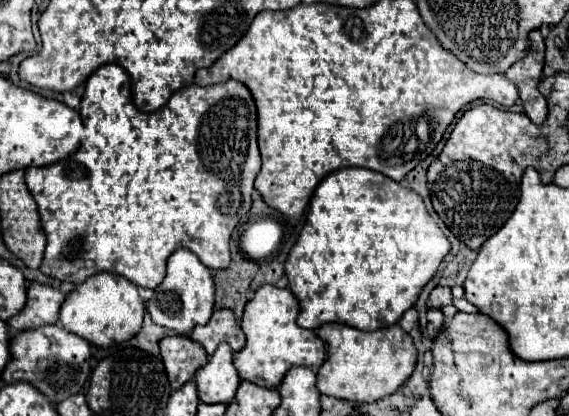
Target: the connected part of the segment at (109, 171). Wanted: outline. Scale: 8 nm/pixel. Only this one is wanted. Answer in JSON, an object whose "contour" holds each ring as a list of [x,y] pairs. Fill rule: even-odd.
{"contour":[[[114,63],[110,65],[102,65],[98,67],[98,71],[94,71],[88,81],[86,81],[86,89],[82,95],[82,107],[80,107],[80,115],[86,127],[86,137],[80,145],[80,149],[76,153],[72,153],[70,157],[54,163],[54,165],[44,165],[44,167],[28,167],[26,169],[26,185],[32,193],[32,197],[38,203],[38,213],[40,213],[40,221],[42,221],[42,229],[46,233],[48,245],[46,245],[46,253],[44,253],[44,263],[42,263],[42,271],[50,277],[56,277],[60,281],[70,281],[74,285],[82,283],[86,277],[100,273],[100,271],[108,271],[108,273],[118,273],[126,279],[130,279],[132,283],[136,283],[138,287],[148,287],[148,289],[156,289],[164,275],[166,275],[166,259],[176,251],[176,249],[190,249],[192,253],[198,255],[198,259],[210,267],[210,269],[226,269],[230,265],[230,235],[234,231],[234,227],[250,213],[250,205],[252,205],[252,191],[254,191],[254,179],[260,171],[260,151],[258,151],[258,111],[256,111],[256,103],[252,93],[248,91],[248,87],[236,79],[228,79],[224,83],[216,83],[216,85],[208,85],[208,87],[200,87],[200,85],[188,85],[182,87],[178,91],[174,91],[174,95],[170,97],[170,103],[160,107],[154,113],[142,113],[138,111],[138,107],[134,107],[132,97],[130,97],[130,77],[126,75],[126,71]]]}

